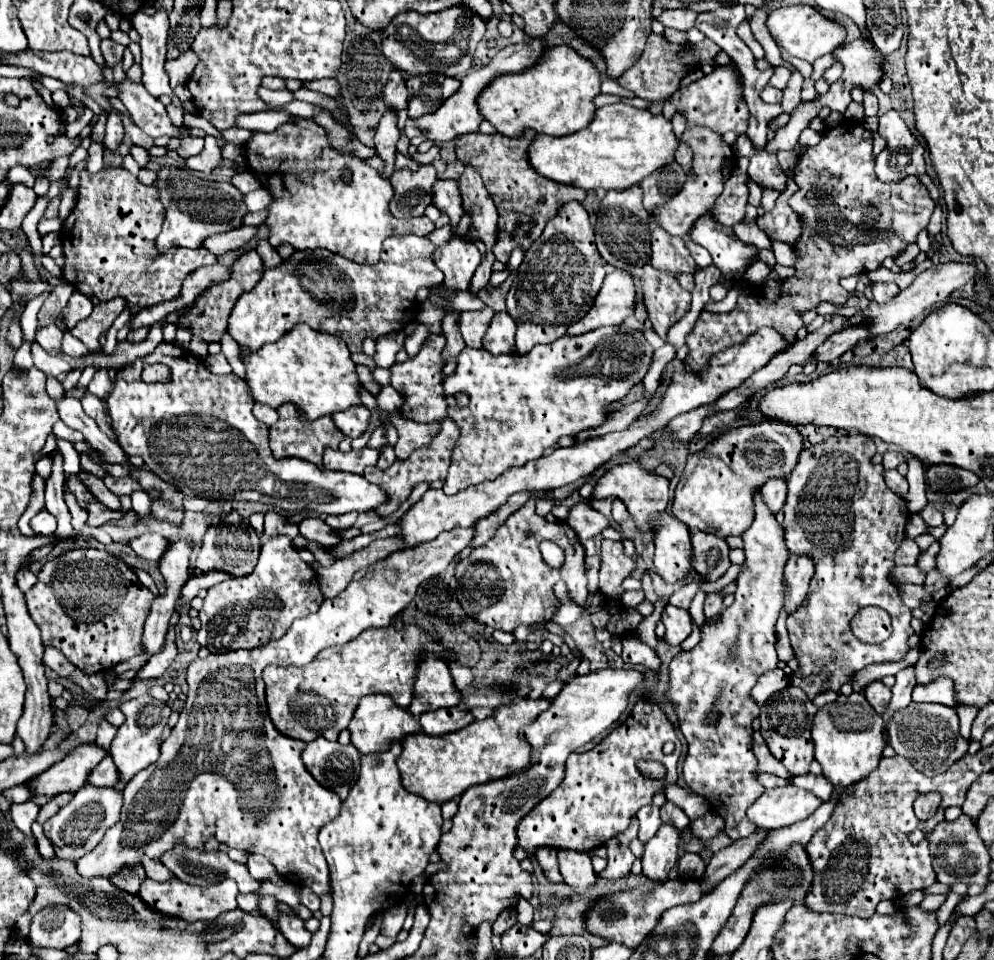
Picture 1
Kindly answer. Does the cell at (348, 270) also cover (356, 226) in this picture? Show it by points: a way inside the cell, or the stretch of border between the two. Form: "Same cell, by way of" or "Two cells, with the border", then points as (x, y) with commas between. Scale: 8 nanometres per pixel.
Two cells, with the border (295, 250), (327, 249), (356, 263), (374, 264), (377, 263), (377, 260), (381, 259), (383, 242), (388, 237), (404, 236), (407, 234), (427, 236)

